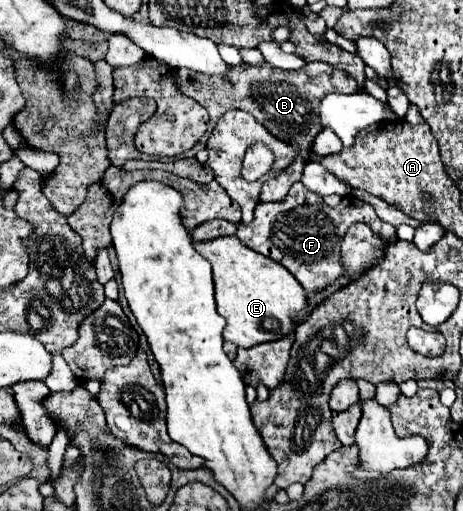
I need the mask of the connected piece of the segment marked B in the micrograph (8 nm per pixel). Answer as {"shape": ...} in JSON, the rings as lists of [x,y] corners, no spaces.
{"shape":[[[313,62],[305,64],[303,68],[295,72],[287,70],[277,70],[271,64],[263,66],[233,66],[227,78],[217,78],[217,76],[207,76],[201,72],[191,72],[191,70],[177,70],[177,84],[183,94],[195,98],[199,104],[203,104],[211,116],[209,130],[213,130],[215,122],[227,112],[227,110],[243,110],[253,114],[271,134],[277,138],[297,144],[301,152],[305,154],[315,136],[323,130],[319,124],[319,102],[323,96],[331,92],[341,92],[349,94],[357,90],[355,80],[339,72],[337,68],[325,64],[325,62]]]}

